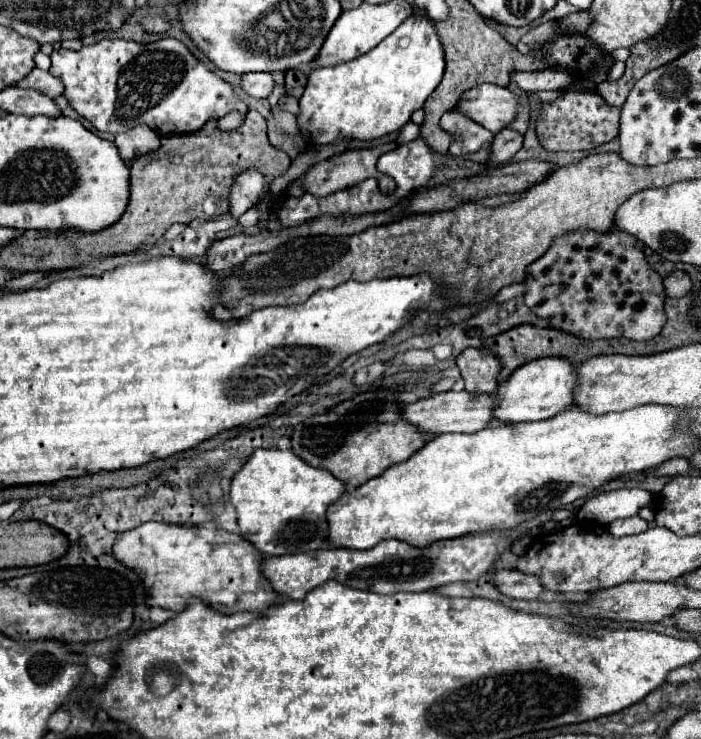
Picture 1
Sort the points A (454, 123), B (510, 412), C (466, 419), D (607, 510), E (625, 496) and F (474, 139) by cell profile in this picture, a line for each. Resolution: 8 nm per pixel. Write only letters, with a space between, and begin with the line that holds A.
A F
B
C
D E

